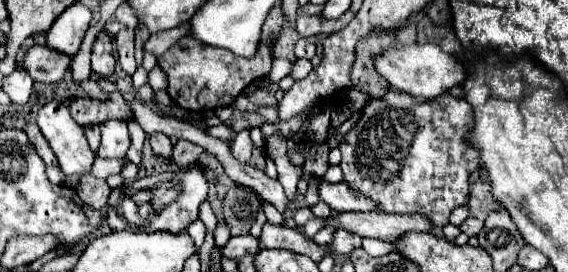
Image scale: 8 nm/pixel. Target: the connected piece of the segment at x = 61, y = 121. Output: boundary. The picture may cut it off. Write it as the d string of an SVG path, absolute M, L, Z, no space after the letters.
M48 102L38 110L38 128L48 140L64 174L84 174L92 168L94 152L88 146L84 128L74 122L62 102Z

